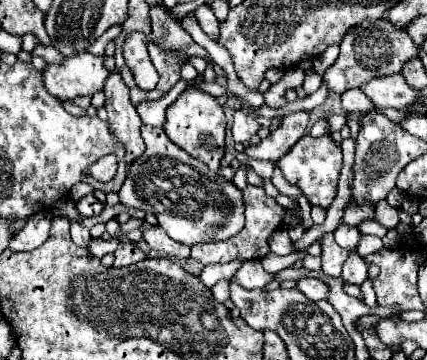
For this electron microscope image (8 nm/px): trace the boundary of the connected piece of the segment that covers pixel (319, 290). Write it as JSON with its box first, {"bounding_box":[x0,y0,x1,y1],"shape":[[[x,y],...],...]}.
{"bounding_box":[298,279,330,301],"shape":[[[300,279],[298,281],[298,289],[312,301],[320,301],[320,299],[326,299],[328,297],[328,291],[330,287],[320,281],[320,279]]]}

